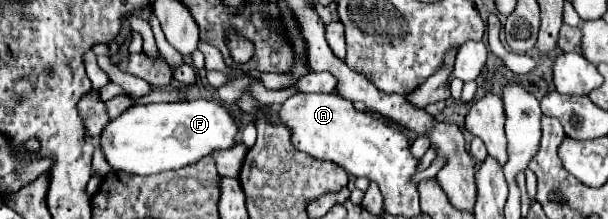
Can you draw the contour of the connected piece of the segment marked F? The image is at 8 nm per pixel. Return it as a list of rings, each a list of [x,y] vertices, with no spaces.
[[[215,99],[133,105],[121,117],[107,123],[99,143],[111,169],[133,175],[155,175],[193,165],[215,151],[231,149],[237,143],[237,125]]]

